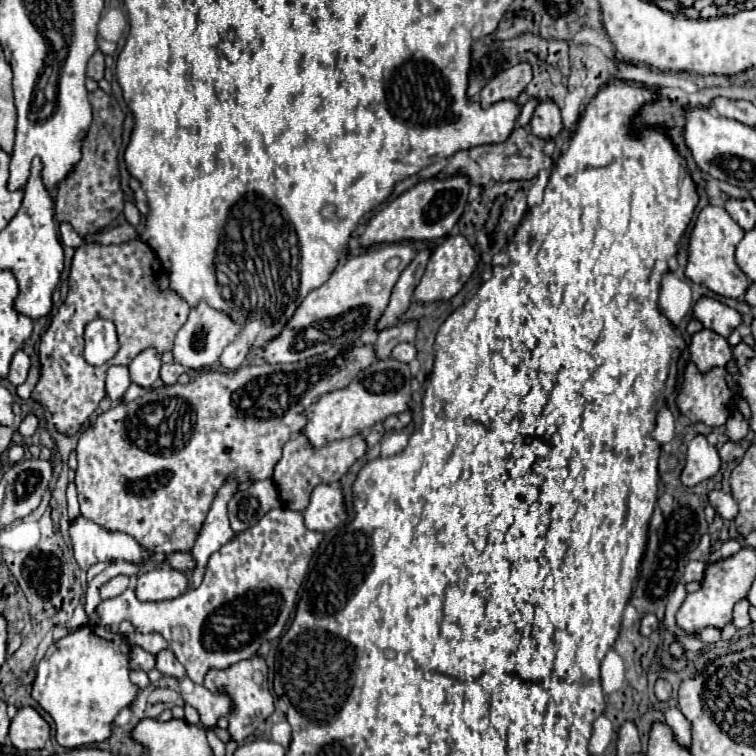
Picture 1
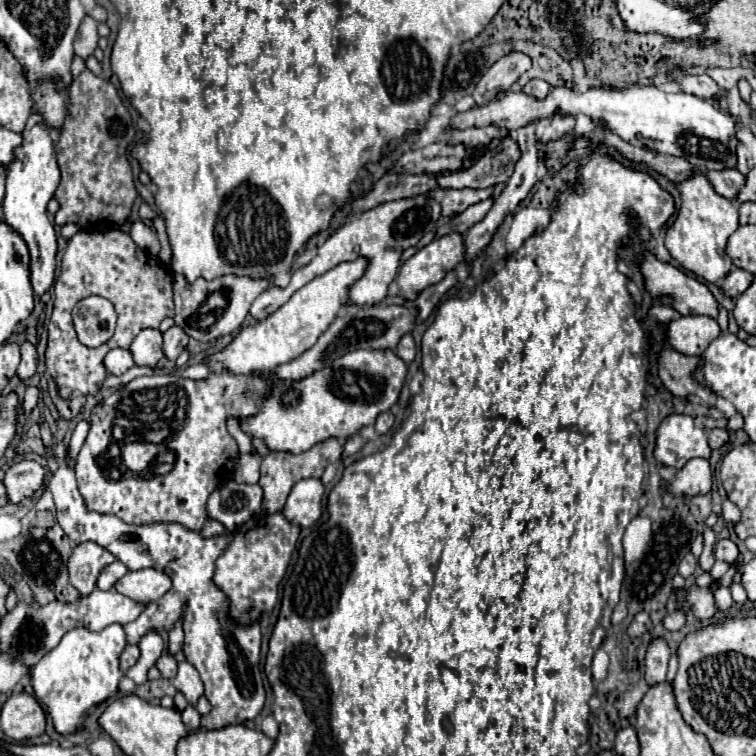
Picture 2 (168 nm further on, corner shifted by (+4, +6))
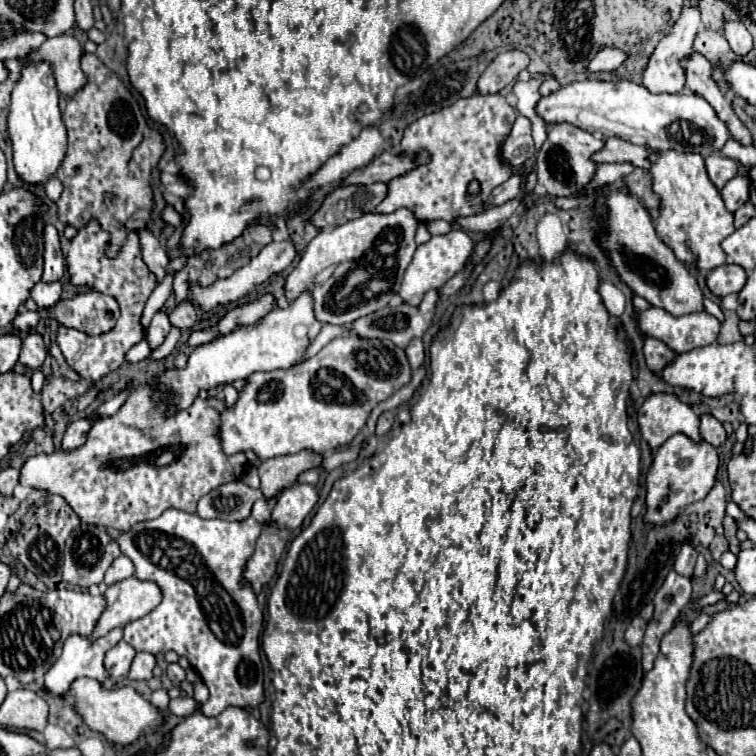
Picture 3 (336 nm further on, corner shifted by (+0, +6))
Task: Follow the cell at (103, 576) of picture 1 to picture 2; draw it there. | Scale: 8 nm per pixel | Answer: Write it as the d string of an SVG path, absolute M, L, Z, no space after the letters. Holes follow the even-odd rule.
M84 542L80 546L74 546L70 562L68 562L68 570L70 570L70 584L82 594L88 596L98 580L100 570L104 570L108 564L112 564L116 558L100 548L98 544L92 542Z

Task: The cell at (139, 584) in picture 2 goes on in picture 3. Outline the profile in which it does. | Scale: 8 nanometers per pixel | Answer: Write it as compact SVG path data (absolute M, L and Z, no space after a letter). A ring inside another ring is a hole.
M132 576L108 586L104 600L106 610L98 618L90 640L96 640L114 628L124 628L126 624L152 612L160 604L160 588L156 588L152 582L140 582L136 576Z

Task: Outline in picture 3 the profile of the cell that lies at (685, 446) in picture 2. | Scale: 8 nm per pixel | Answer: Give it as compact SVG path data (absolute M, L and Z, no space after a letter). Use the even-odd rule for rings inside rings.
M650 394L638 410L638 426L650 448L658 448L676 432L684 432L692 440L700 440L700 418L676 394Z

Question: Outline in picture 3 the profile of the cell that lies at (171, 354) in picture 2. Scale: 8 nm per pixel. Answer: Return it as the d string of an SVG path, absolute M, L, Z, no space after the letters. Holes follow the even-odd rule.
M182 300L170 314L170 322L172 326L180 328L180 330L188 330L194 326L196 322L196 310L194 310L194 304L190 300Z

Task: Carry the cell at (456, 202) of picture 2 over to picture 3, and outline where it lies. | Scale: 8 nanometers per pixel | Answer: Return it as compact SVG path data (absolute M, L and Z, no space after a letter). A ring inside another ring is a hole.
M474 94L412 122L404 132L398 154L416 156L426 150L430 162L392 178L386 198L376 206L376 212L390 214L398 208L408 208L424 224L438 218L454 222L460 216L484 212L490 192L512 176L512 166L502 160L500 148L514 120L516 112L502 94ZM470 180L480 182L482 190L478 196L468 196L466 188Z

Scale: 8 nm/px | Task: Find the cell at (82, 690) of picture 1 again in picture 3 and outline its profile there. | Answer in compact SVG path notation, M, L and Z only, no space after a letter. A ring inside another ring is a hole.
M120 628L94 642L84 636L70 636L64 644L62 656L46 672L46 690L52 694L64 694L68 690L68 684L82 676L104 682L108 678L108 674L104 672L104 652L112 648L120 638Z

